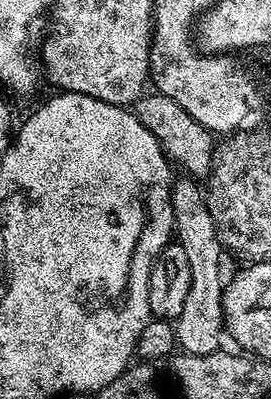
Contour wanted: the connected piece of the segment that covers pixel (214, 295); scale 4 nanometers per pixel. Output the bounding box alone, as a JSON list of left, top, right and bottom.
[170,180,224,355]

